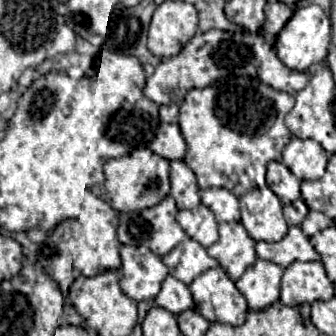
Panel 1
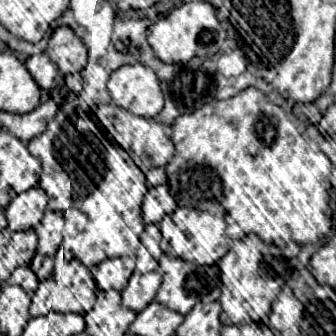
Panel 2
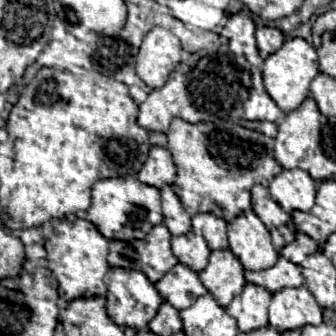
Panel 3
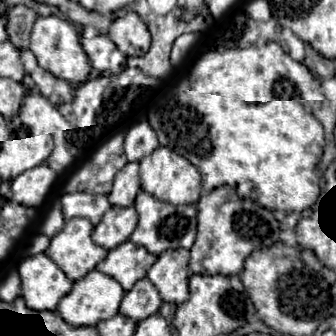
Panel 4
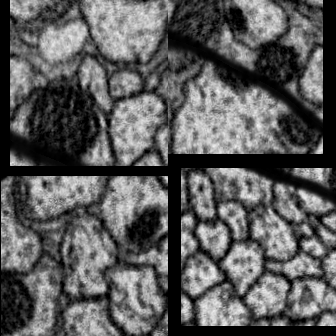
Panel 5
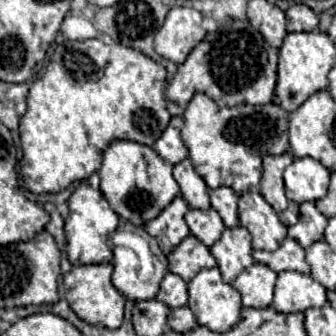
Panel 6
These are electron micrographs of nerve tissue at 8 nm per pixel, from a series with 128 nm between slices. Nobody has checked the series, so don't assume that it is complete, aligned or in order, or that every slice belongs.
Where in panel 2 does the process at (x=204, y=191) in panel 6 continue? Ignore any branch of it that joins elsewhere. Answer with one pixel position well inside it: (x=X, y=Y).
(x=148, y=252)

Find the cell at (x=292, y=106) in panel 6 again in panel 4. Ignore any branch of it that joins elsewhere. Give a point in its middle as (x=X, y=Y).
(x=58, y=54)

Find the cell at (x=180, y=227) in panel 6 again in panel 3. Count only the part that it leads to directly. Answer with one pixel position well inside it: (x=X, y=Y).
(x=154, y=253)

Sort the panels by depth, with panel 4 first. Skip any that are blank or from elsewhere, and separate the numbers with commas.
4, 2, 1, 3, 5, 6

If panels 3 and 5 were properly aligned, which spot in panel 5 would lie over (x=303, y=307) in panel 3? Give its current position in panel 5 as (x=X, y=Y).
(x=320, y=297)

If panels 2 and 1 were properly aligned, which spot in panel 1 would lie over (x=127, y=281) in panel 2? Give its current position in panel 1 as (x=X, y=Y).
(x=205, y=217)

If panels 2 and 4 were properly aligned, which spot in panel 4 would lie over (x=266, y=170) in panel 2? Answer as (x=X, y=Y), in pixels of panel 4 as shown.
(x=249, y=121)

